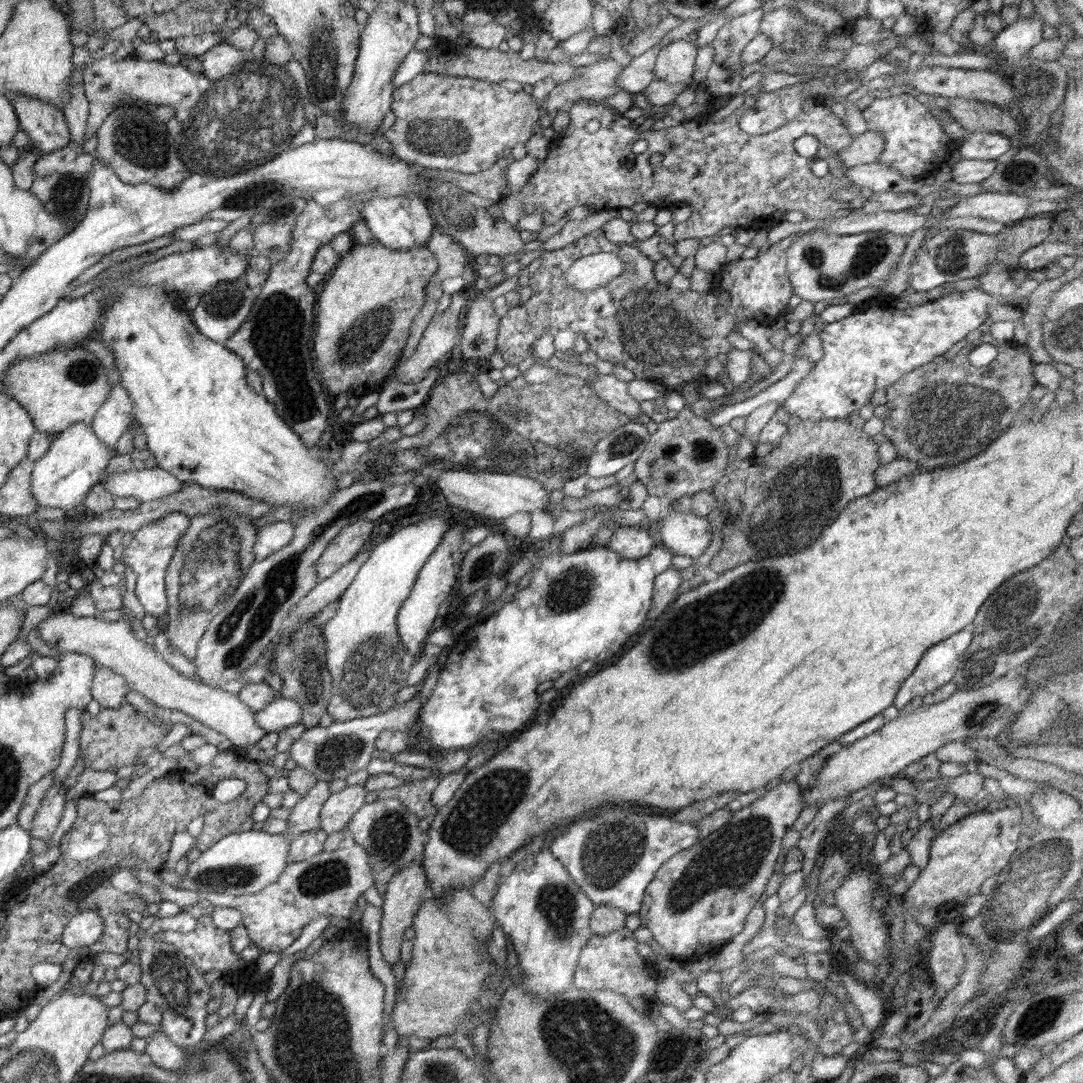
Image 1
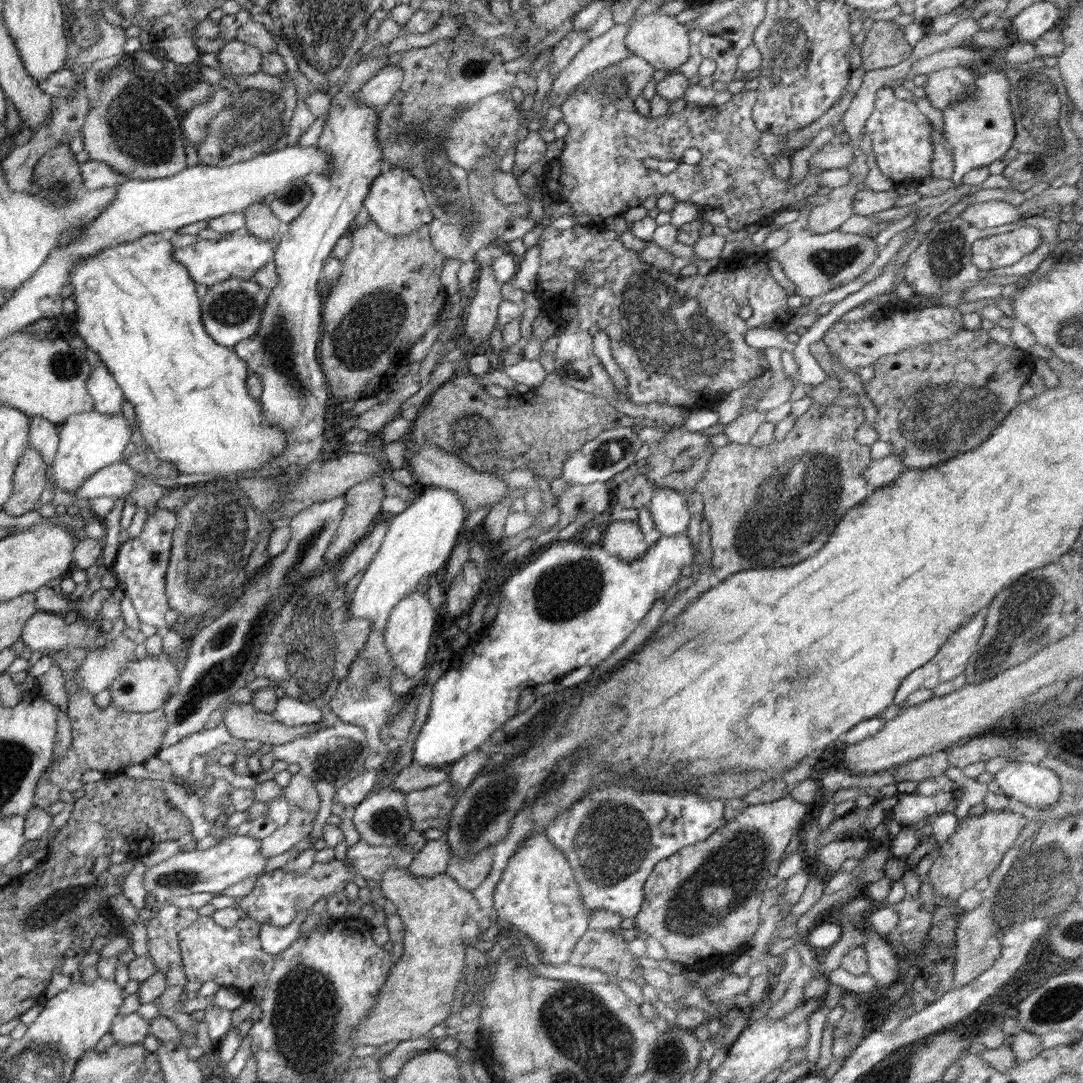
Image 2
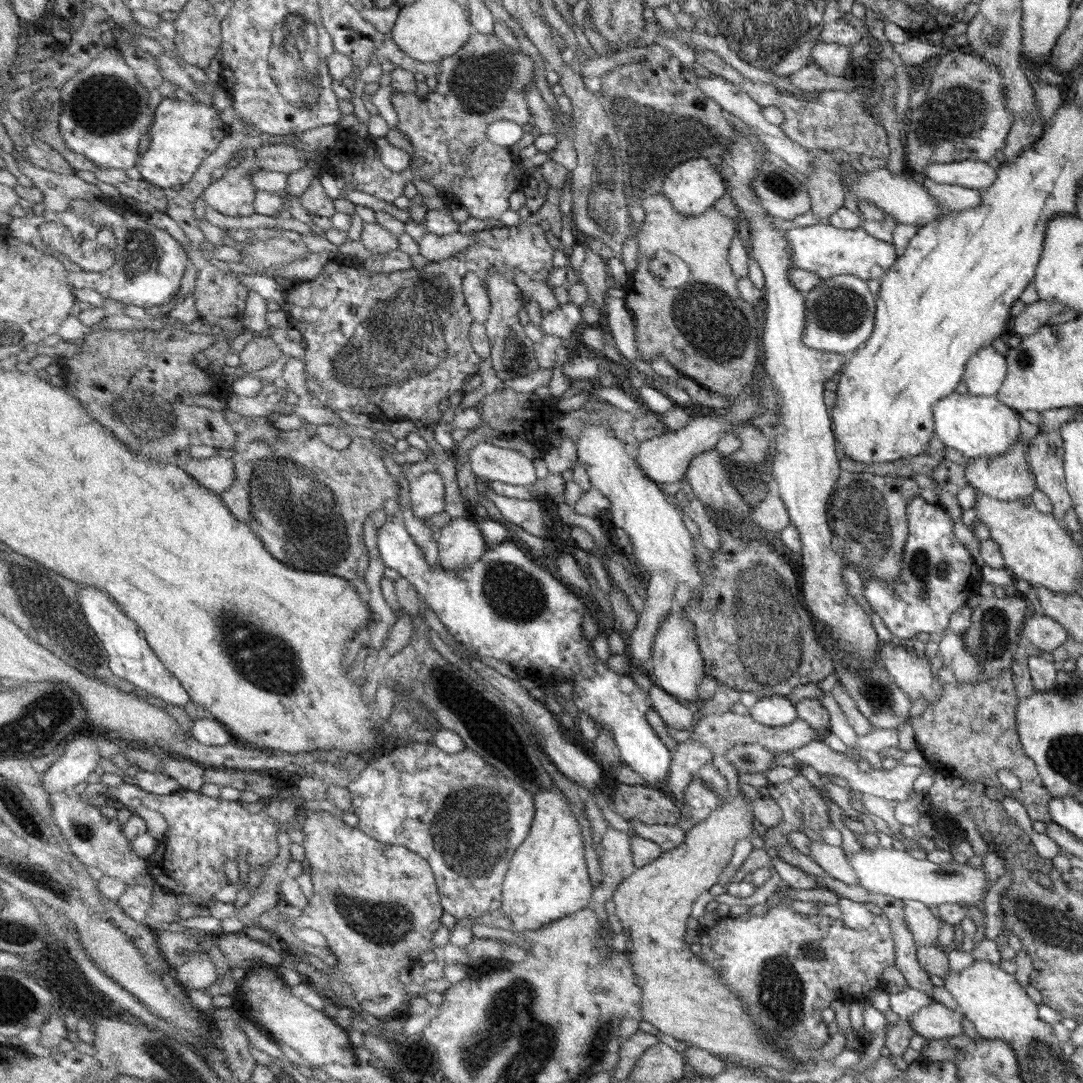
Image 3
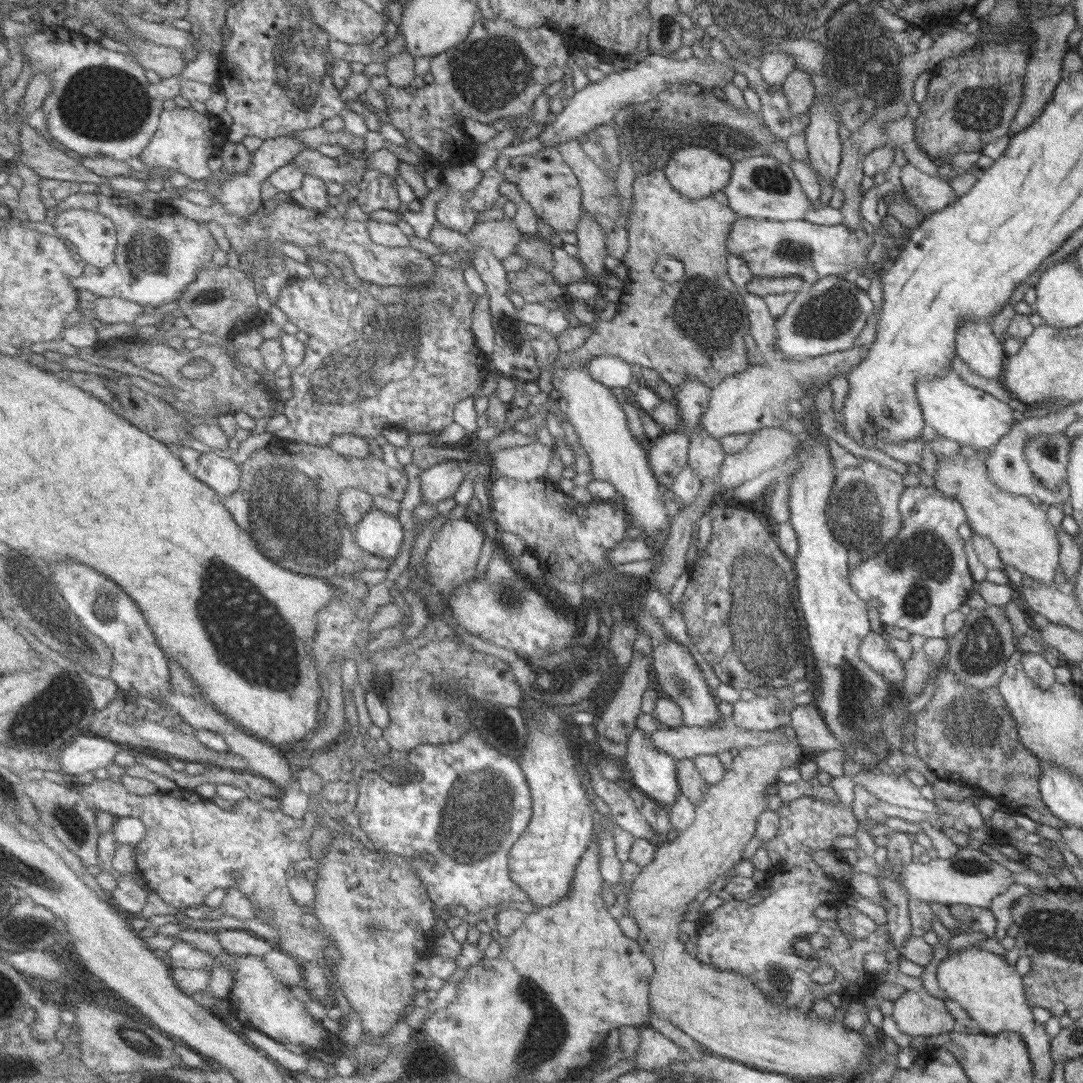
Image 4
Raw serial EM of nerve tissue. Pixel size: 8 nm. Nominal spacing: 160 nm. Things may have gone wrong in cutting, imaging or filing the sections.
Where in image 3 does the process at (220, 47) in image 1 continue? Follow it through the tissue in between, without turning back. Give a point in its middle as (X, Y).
(834, 59)

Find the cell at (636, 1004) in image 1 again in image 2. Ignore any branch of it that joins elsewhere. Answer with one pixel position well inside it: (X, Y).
(610, 953)

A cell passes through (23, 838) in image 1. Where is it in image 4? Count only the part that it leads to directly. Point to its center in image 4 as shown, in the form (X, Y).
(1064, 796)

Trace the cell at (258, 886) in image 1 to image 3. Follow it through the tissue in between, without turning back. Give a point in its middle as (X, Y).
(907, 877)

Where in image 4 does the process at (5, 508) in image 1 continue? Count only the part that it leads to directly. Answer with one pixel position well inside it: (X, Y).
(1046, 455)

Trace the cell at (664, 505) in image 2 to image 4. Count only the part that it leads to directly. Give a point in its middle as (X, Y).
(438, 483)

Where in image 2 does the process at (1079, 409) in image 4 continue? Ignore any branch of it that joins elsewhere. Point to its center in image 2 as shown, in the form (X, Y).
(118, 480)

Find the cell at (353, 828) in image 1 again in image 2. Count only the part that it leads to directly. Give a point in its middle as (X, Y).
(382, 820)

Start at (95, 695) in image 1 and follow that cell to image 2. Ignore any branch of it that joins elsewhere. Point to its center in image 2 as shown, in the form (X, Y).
(145, 685)

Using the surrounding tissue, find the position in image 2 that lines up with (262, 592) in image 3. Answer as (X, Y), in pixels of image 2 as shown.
(820, 592)

